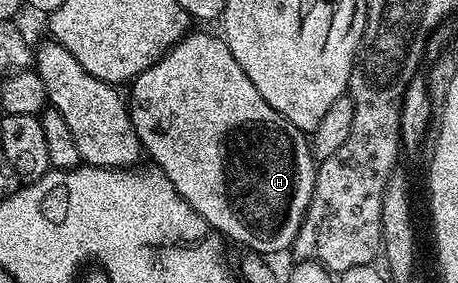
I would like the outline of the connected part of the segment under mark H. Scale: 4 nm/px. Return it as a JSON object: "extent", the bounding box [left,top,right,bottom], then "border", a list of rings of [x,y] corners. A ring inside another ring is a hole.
{"extent":[130,31,317,254],"border":[[[192,31],[182,40],[178,40],[167,51],[166,56],[159,59],[153,66],[149,66],[149,70],[145,70],[140,76],[130,81],[131,126],[137,134],[142,151],[146,155],[147,152],[151,155],[150,163],[160,172],[165,173],[169,182],[173,182],[173,186],[178,190],[179,196],[185,198],[185,202],[189,202],[189,206],[193,206],[193,210],[197,210],[197,214],[201,214],[201,218],[205,218],[205,222],[210,224],[216,233],[222,234],[224,237],[227,235],[229,239],[244,244],[247,250],[255,254],[283,252],[286,248],[288,251],[295,243],[309,202],[313,198],[317,161],[311,154],[308,137],[297,126],[293,126],[293,122],[289,122],[281,114],[277,114],[277,110],[273,110],[273,106],[269,106],[269,102],[265,102],[265,98],[261,98],[261,94],[257,94],[257,86],[253,86],[253,82],[249,82],[245,70],[241,70],[241,66],[237,66],[237,58],[233,58],[233,54],[227,43],[224,42],[222,35],[210,36],[207,32],[194,32]]]}

